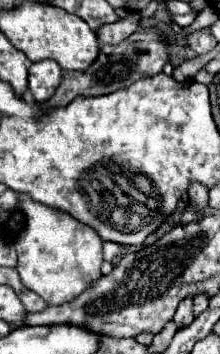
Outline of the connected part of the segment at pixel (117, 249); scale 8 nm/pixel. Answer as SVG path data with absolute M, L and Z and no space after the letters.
M103 242L103 260L113 262L113 260L117 260L123 252L125 252L125 248L123 248L123 246L113 244L113 242Z

